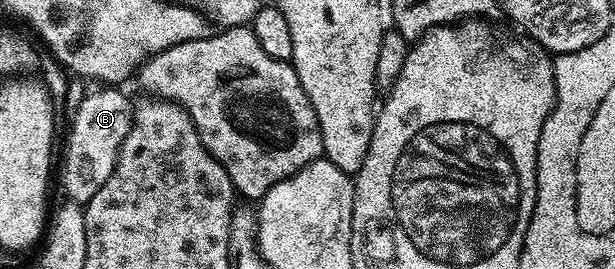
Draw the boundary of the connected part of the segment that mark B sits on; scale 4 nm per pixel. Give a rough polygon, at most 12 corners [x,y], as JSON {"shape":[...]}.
{"shape":[[100,87],[69,120],[63,192],[85,206],[131,129],[132,101]]}

